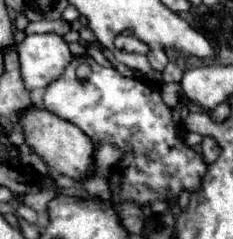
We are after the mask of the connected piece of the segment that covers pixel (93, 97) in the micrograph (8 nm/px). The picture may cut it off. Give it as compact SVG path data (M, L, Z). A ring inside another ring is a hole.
M74 59L64 75L46 87L44 107L60 119L80 127L96 145L112 143L124 151L124 159L120 161L124 181L120 189L112 189L114 203L132 199L138 205L144 205L156 199L164 201L168 195L178 197L182 189L194 191L200 187L206 163L200 153L192 151L180 137L176 137L174 131L178 123L172 119L172 111L164 105L156 83L126 79L114 67L102 67L94 59ZM80 63L92 67L92 75L84 83L76 77L76 67ZM162 141L164 159L150 159L150 153L156 151Z

